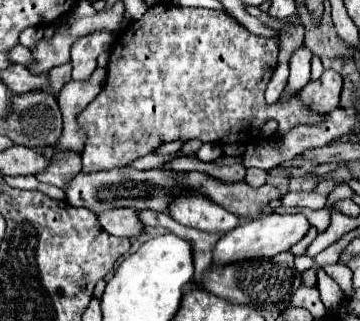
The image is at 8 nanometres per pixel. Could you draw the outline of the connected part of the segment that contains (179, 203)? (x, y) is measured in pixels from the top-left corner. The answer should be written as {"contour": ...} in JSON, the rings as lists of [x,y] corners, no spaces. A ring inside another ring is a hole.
{"contour":[[[180,193],[180,197],[168,205],[168,215],[182,225],[208,233],[226,233],[240,223],[238,217],[232,217],[226,209],[220,209],[220,205],[212,205],[204,193],[200,193],[200,197]]]}

